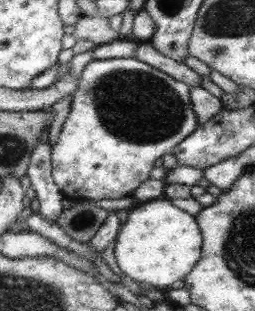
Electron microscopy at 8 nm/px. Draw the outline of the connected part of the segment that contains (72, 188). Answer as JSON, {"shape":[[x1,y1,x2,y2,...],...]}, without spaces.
{"shape":[[134,57,90,60,80,72,79,77,76,92,72,94,70,99,66,121,62,124,60,134,58,134,58,138,56,138,56,142,50,150,52,181,63,197,68,200,118,199,130,196,142,181,148,180,148,173,154,167,154,161,160,155,164,156,164,153,168,153,170,147,174,147,178,141,184,140,197,128,197,116,189,98,189,85,186,85,185,82,179,82,177,79,170,77,169,74,162,73,161,70,154,69,153,66,146,65,146,62,138,61]]}

